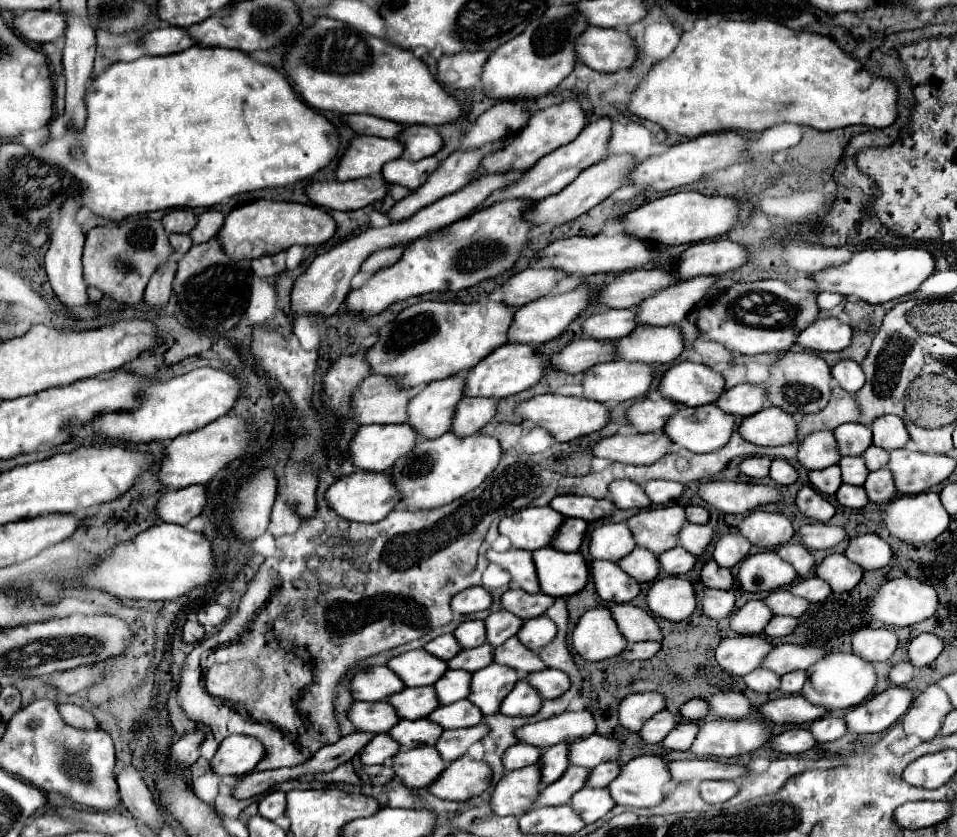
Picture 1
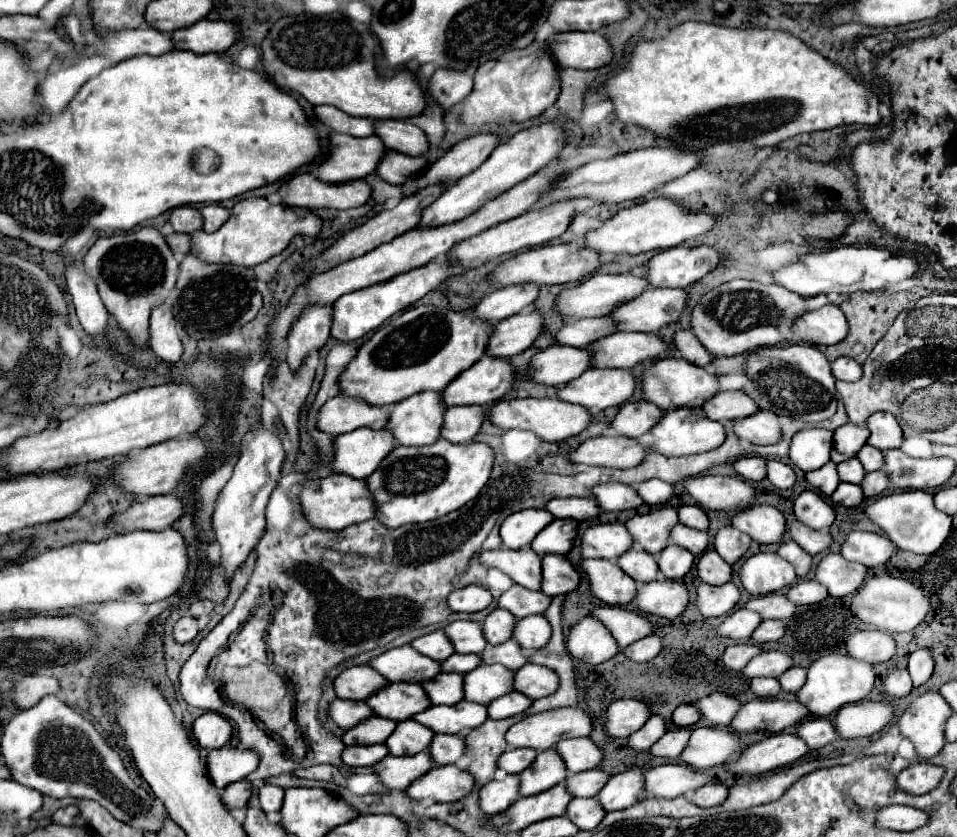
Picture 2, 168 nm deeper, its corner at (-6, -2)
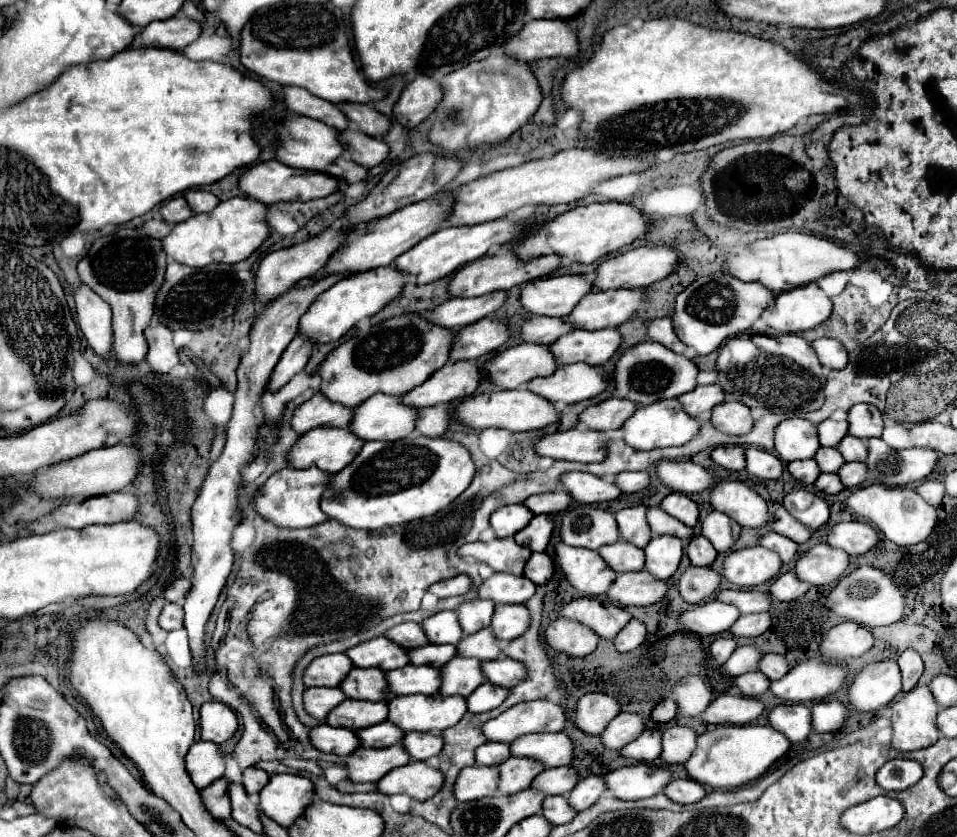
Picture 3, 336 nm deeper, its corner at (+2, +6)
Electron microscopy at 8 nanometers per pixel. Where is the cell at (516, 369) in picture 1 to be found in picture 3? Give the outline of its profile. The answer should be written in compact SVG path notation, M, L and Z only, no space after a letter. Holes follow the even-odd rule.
M475 361L445 363L423 385L403 395L403 403L411 407L433 407L439 403L451 403L475 393L481 383L481 371Z

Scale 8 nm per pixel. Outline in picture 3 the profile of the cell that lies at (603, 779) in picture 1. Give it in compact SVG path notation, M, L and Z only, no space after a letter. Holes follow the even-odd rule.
M569 765L569 767L555 767L555 769L545 769L541 775L535 777L533 785L535 789L543 791L545 795L567 795L579 781L579 771Z

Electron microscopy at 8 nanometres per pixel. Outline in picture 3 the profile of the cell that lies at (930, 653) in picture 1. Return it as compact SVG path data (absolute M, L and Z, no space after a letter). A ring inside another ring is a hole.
M907 649L901 653L901 657L897 659L899 667L901 667L901 675L903 675L903 691L909 691L917 685L921 673L923 673L923 661L921 655L915 649Z

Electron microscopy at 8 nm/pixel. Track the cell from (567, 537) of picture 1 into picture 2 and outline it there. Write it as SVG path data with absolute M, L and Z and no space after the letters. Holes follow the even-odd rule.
M553 519L531 543L537 555L567 555L571 551L573 539L577 535L577 521L575 519Z

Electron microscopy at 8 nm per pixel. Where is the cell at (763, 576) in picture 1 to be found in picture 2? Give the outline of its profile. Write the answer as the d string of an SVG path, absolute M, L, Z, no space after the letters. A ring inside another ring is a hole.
M757 553L749 557L741 571L741 585L751 595L769 595L795 583L797 575L789 561L783 561L777 553Z

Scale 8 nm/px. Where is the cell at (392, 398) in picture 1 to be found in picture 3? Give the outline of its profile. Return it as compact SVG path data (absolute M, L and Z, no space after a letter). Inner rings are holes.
M315 393L293 415L291 427L303 435L315 427L349 427L355 409L329 401L323 393Z

